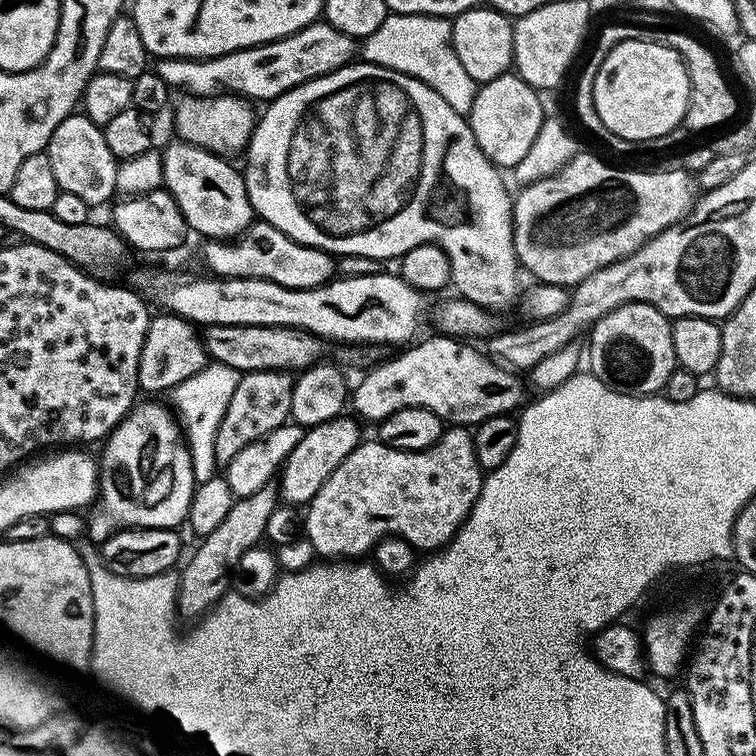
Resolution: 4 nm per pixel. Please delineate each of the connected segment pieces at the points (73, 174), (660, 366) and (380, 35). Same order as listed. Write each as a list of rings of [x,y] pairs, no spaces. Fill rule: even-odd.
[[[79,114],[64,116],[62,122],[58,122],[58,126],[54,126],[54,134],[50,134],[47,149],[50,159],[54,162],[54,174],[58,174],[61,185],[70,190],[75,190],[77,194],[82,194],[82,198],[86,198],[86,202],[90,206],[96,206],[103,200],[113,199],[116,196],[116,161],[118,157],[110,154],[106,142],[102,142],[99,127],[92,124],[84,116]]]
[[[624,304],[593,324],[587,333],[586,364],[606,386],[631,396],[663,393],[676,367],[672,320],[649,304]]]
[[[385,11],[382,22],[378,22],[378,30],[374,30],[366,40],[366,56],[373,64],[381,64],[387,68],[393,68],[399,72],[405,72],[411,76],[417,76],[422,82],[434,86],[450,106],[458,106],[458,110],[471,113],[476,104],[478,86],[462,70],[458,62],[458,54],[454,54],[454,46],[450,38],[451,19],[443,13],[436,12],[394,12]]]

